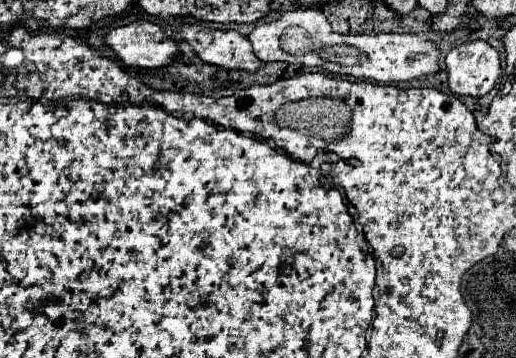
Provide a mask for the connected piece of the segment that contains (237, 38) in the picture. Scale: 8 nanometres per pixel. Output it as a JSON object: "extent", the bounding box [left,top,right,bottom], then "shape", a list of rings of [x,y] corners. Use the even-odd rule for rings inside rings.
{"extent":[182,24,262,72],"shape":[[[194,24],[182,26],[182,38],[204,62],[224,70],[256,72],[262,64],[258,56],[252,54],[250,40],[236,30],[200,30]]]}

